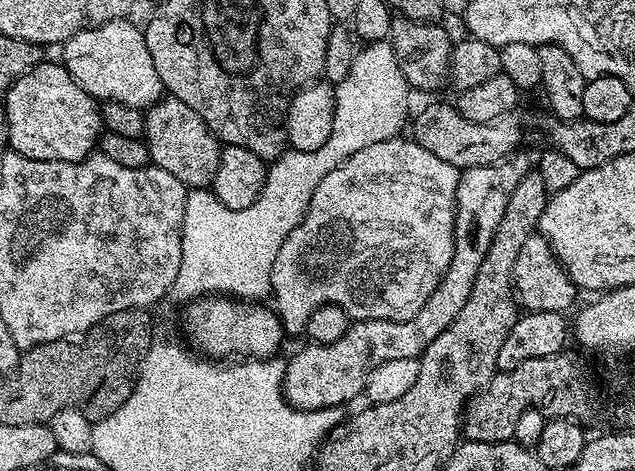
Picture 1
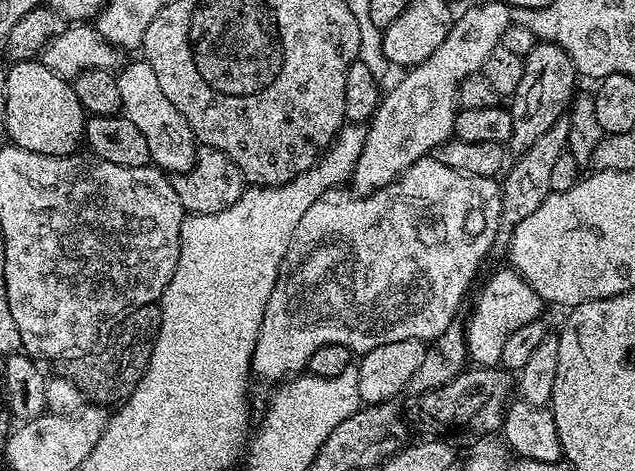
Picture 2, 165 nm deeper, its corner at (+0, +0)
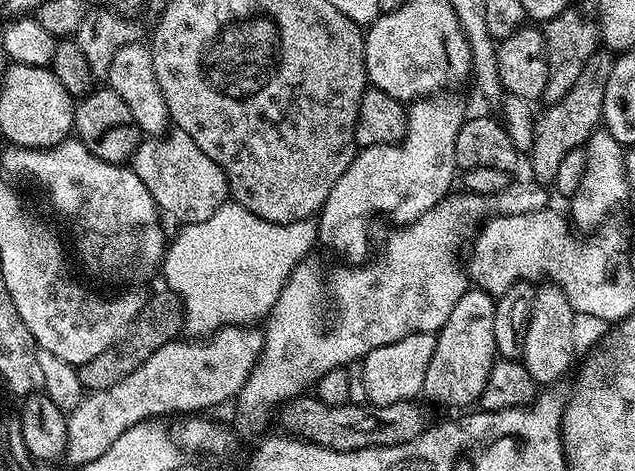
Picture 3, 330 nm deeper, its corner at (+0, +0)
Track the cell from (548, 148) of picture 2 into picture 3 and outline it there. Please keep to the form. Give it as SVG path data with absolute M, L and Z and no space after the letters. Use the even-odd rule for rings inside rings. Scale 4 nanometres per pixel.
M597 50L582 66L582 74L570 86L570 94L566 98L558 98L558 102L547 105L536 117L534 126L534 142L530 159L532 172L539 183L548 186L553 183L558 174L558 166L566 154L575 148L583 148L585 142L595 128L601 127L604 115L602 114L602 98L606 94L606 82L610 78L610 70L614 56L611 51Z

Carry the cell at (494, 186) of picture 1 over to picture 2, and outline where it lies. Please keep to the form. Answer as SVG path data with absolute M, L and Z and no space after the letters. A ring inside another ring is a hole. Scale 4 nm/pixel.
M538 42L534 50L524 57L524 73L522 82L518 82L518 90L510 100L512 113L511 147L523 150L534 146L554 122L565 119L566 113L572 103L572 97L577 95L576 80L578 73L574 62L570 62L570 54L562 50L562 46Z

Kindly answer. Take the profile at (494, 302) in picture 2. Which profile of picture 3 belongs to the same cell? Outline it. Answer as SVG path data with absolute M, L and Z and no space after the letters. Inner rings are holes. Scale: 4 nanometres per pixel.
M475 286L469 287L462 298L458 298L450 318L446 318L439 332L435 333L436 345L430 366L426 366L423 399L444 408L460 408L456 410L467 409L479 401L498 356L494 342L495 309L496 300L492 295Z

